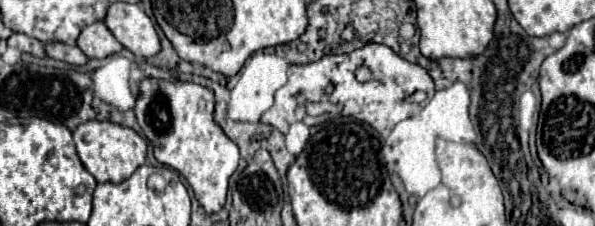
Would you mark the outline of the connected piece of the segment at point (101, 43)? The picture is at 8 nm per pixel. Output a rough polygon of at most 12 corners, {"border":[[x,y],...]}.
{"border":[[104,22],[86,26],[78,48],[88,58],[106,58],[124,46]]}

